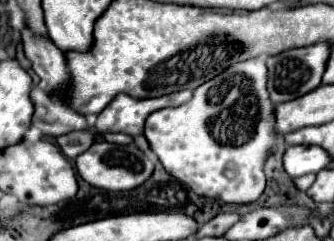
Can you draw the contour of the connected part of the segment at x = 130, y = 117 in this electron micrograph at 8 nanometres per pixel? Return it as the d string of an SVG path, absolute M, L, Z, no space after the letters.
M181 90L181 92L173 92L169 96L143 98L143 100L119 94L97 116L95 128L103 134L105 132L123 132L129 136L139 136L145 132L147 116L151 116L155 110L161 110L167 106L181 106L187 100L191 100L191 96L193 96L191 90Z

